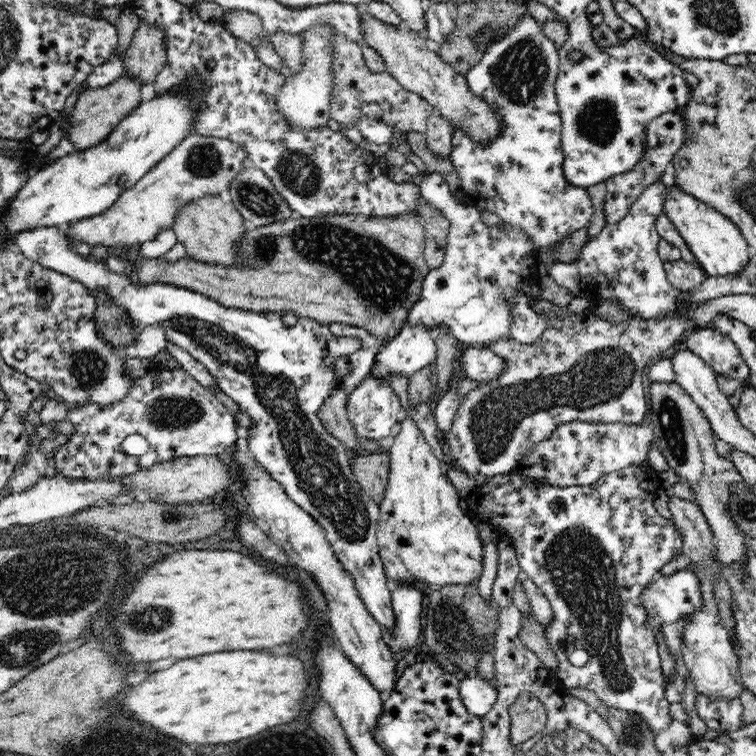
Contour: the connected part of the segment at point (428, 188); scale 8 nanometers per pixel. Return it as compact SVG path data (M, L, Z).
M422 172L420 194L437 209L443 212L451 223L447 237L446 255L444 262L438 268L429 269L425 276L420 299L418 299L407 314L404 326L418 326L423 324L427 328L446 326L450 334L466 347L486 347L498 342L500 338L511 338L510 324L512 324L513 299L518 293L531 297L531 286L536 284L539 277L538 250L534 249L533 242L514 225L502 224L500 228L490 228L481 220L479 210L454 199L453 192L448 188L438 173Z

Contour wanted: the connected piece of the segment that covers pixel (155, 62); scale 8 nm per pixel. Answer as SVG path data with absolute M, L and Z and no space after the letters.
M141 24L135 30L130 46L124 55L124 70L139 78L141 84L153 83L156 80L157 74L164 68L167 61L165 34L163 34L162 26L154 26Z

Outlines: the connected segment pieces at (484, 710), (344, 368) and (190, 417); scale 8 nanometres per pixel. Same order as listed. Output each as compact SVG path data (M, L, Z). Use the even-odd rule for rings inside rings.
M479 674L476 676L467 676L459 681L459 695L468 713L480 718L484 717L489 711L492 711L497 702L497 685L495 682L484 680Z
M344 323L330 324L334 336L356 337L362 341L362 348L354 354L339 359L334 366L334 377L340 388L354 390L368 374L372 373L375 358L383 347L382 339L370 334L366 329Z
M153 366L152 369L149 369L146 375L139 377L137 379L132 380L132 386L130 386L130 390L128 390L128 394L122 398L122 400L118 400L118 402L114 402L114 404L108 404L108 406L98 406L97 404L82 404L82 405L70 405L67 412L67 419L72 422L74 428L76 430L75 434L71 434L69 436L69 441L65 445L60 445L55 451L52 453L52 462L53 468L56 471L60 472L60 476L64 476L64 478L68 479L86 479L88 481L96 478L108 478L110 477L118 477L126 476L134 474L137 470L142 470L145 468L150 468L155 464L160 464L166 461L169 461L171 458L178 457L197 457L202 455L216 455L221 454L226 450L226 448L234 448L236 446L236 423L234 421L234 417L232 413L228 410L228 408L224 407L224 404L218 400L214 396L211 390L206 388L202 383L198 382L193 376L190 376L188 372L184 369L178 367L175 370L167 370L160 369L158 367ZM131 434L140 434L148 440L148 445L150 445L150 450L146 452L146 454L142 454L142 456L130 456L125 452L121 451L120 445L122 444L122 440L126 438L126 436L130 436Z

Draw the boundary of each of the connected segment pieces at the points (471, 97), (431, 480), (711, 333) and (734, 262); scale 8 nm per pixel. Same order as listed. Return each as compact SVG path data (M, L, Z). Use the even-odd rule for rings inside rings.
M363 7L362 11L363 42L382 56L386 63L385 70L406 90L419 94L435 106L439 115L448 120L454 128L460 127L474 141L489 145L502 128L501 118L485 100L470 92L465 75L458 74L437 52L428 49L427 29L420 32L410 29L406 32L377 20Z
M402 415L398 426L395 429L394 436L388 442L389 453L389 473L387 485L385 488L385 496L383 502L379 504L379 521L377 528L377 543L379 544L379 555L384 565L385 577L389 583L393 585L395 580L396 584L412 585L413 582L422 582L422 584L470 584L476 579L479 580L479 576L483 571L483 544L478 529L472 523L472 517L468 516L458 503L461 500L462 495L456 491L459 485L452 483L448 476L442 473L441 462L432 453L432 447L424 440L420 428L416 425L416 422L410 418L410 416Z
M697 328L687 338L687 348L704 360L718 375L730 377L736 382L749 378L750 370L736 343L715 328Z
M676 184L669 186L663 202L663 213L670 219L672 225L676 226L678 233L688 244L690 253L696 257L698 265L702 266L708 276L734 278L744 268L748 268L751 248L738 226L721 212L698 200L698 197L685 193Z

